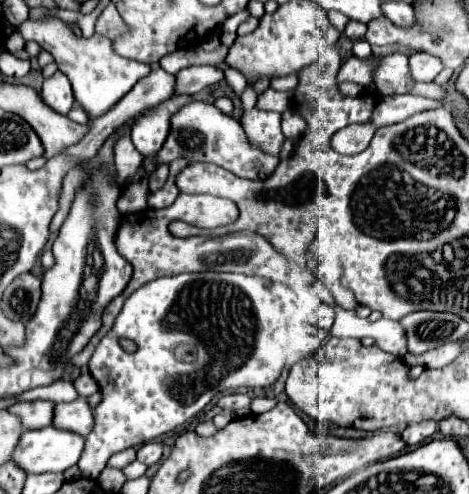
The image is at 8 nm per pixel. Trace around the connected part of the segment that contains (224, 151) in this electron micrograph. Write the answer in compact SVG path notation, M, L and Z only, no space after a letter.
M193 101L173 115L169 137L163 149L155 155L155 167L169 165L171 161L181 157L189 159L191 163L215 163L245 179L267 179L281 161L277 155L265 153L255 147L237 119L221 113L215 105L203 101Z

